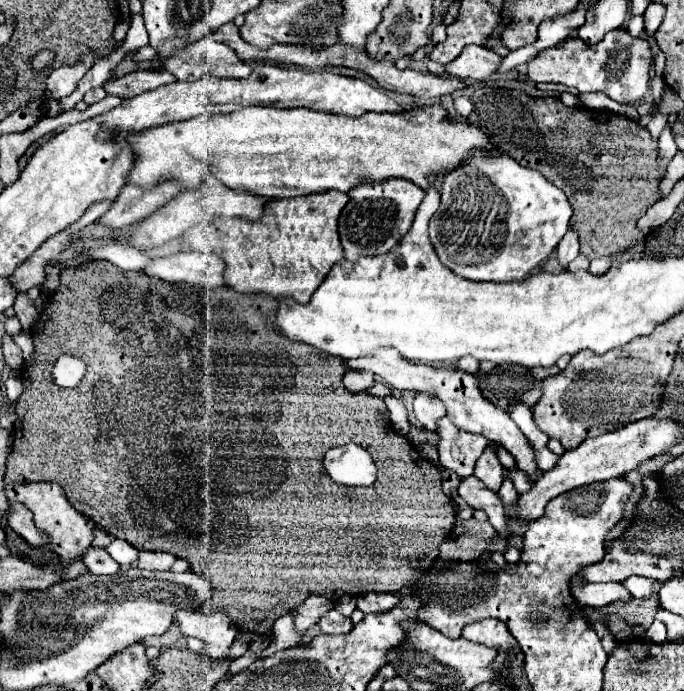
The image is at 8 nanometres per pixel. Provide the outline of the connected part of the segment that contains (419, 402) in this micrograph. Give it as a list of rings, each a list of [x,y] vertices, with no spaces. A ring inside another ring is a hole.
[[[418,392],[414,398],[414,416],[420,422],[422,428],[434,432],[436,430],[436,420],[440,420],[444,416],[444,406],[440,404],[440,400]]]

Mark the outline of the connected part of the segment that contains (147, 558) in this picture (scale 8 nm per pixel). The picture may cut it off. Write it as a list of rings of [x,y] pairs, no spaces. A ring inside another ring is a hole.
[[[140,552],[138,558],[138,568],[142,570],[170,570],[172,564],[176,562],[174,554],[166,554],[166,552]]]

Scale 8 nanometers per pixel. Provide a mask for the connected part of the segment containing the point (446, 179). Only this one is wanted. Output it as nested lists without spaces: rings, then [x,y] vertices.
[[[472,148],[468,152],[468,156],[462,160],[462,164],[458,168],[454,168],[452,172],[446,172],[442,176],[442,184],[440,184],[440,206],[438,210],[434,212],[434,216],[430,218],[430,240],[432,240],[432,246],[436,248],[436,254],[440,258],[440,262],[450,268],[454,274],[466,278],[466,280],[474,280],[474,282],[514,282],[514,280],[524,280],[526,276],[530,276],[530,272],[540,266],[548,256],[550,252],[558,246],[558,242],[562,240],[564,232],[568,230],[568,222],[570,222],[570,216],[572,216],[572,206],[568,202],[568,198],[564,196],[564,192],[560,188],[556,188],[554,184],[550,184],[538,170],[532,170],[532,168],[526,168],[526,166],[520,166],[514,158],[510,158],[508,154],[504,152],[496,152],[496,150],[488,150],[488,148]]]

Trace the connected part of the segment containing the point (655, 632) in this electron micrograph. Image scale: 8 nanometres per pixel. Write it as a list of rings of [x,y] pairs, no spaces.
[[[655,620],[654,624],[646,630],[646,640],[650,642],[664,642],[667,639],[667,628],[661,621]]]

